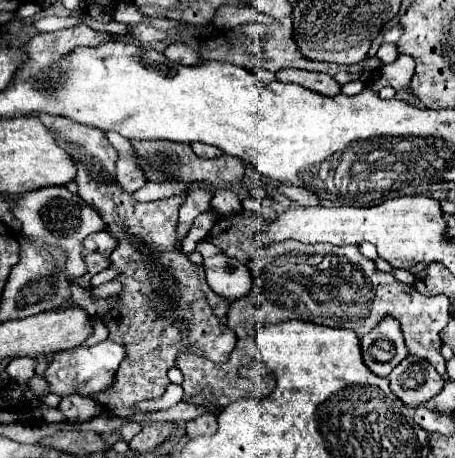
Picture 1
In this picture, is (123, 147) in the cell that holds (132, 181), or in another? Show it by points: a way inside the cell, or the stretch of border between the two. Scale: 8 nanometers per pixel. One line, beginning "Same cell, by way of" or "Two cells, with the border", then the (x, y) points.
Same cell, by way of (129, 186)

